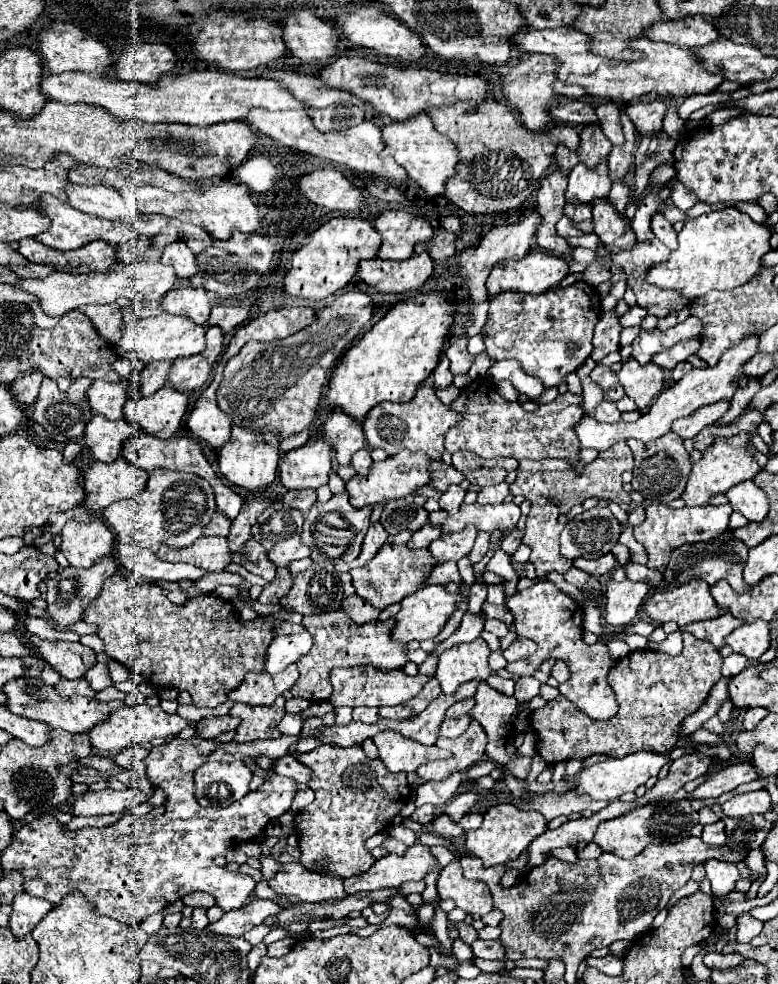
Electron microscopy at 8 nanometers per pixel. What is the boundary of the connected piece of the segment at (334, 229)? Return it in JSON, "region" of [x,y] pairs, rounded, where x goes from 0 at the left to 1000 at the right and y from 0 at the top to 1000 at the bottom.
{"region":[[[427,222],[424,226],[414,228],[406,236],[398,238],[396,248],[391,248],[383,256],[378,256],[375,272],[365,283],[365,295],[373,301],[388,301],[396,305],[411,305],[427,301],[432,295],[442,293],[455,283],[455,278],[460,276],[460,266],[465,262],[481,262],[486,258],[486,252],[488,252],[488,238],[476,222]]]}

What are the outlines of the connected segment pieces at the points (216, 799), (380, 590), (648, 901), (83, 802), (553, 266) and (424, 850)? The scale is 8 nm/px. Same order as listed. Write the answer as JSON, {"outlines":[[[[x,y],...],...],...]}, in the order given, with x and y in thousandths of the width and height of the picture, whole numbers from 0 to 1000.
{"outlines":[[[[265,774],[249,787],[252,813],[257,819],[296,819],[321,803],[324,783],[311,774]]],[[[524,539],[499,545],[499,549],[491,553],[491,557],[483,561],[483,565],[470,575],[450,579],[452,596],[455,596],[458,604],[486,620],[494,620],[496,616],[514,612],[524,604],[535,602],[537,596],[548,591],[553,579],[560,575],[560,571],[550,559],[524,559],[522,549],[527,545],[530,545],[530,541],[524,541]]],[[[887,850],[871,858],[859,858],[859,860],[835,858],[830,860],[830,864],[825,864],[825,868],[820,868],[812,874],[799,874],[781,866],[776,866],[766,874],[740,874],[738,878],[717,872],[707,872],[697,880],[684,882],[679,892],[658,902],[643,900],[643,892],[650,884],[648,880],[625,882],[620,874],[609,870],[594,870],[591,878],[596,882],[599,892],[625,896],[625,900],[635,911],[635,921],[648,929],[648,935],[643,937],[645,949],[640,955],[645,957],[653,976],[689,972],[689,974],[717,974],[722,978],[748,978],[769,963],[784,961],[792,955],[817,955],[820,951],[833,947],[841,931],[851,923],[856,923],[861,911],[887,894],[892,880],[913,872],[923,872],[931,876],[956,876],[959,868],[943,866],[936,860],[913,860],[902,856],[902,852]]],[[[161,798],[157,805],[149,805],[141,801],[131,805],[113,803],[111,807],[98,811],[93,827],[95,829],[126,829],[126,827],[165,825],[183,815],[188,815],[188,807],[177,801],[162,801]]],[[[684,254],[674,262],[645,264],[635,268],[630,283],[625,285],[627,299],[635,301],[645,295],[671,295],[694,299],[717,291],[730,278],[730,266],[720,260]]],[[[532,858],[519,870],[499,868],[478,878],[473,886],[445,892],[445,907],[476,907],[488,902],[512,902],[527,894],[545,894],[560,882],[563,874],[553,868],[553,860]]]]}

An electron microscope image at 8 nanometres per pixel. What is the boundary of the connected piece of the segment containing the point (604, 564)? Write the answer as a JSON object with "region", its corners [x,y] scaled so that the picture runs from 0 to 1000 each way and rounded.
{"region":[[[776,563],[776,565],[771,565],[771,567],[766,567],[766,569],[743,567],[743,569],[738,569],[738,575],[740,575],[740,577],[748,577],[751,581],[756,581],[756,583],[761,583],[761,585],[766,585],[766,587],[771,587],[771,585],[776,585],[779,581],[789,579],[789,577],[794,575],[794,569],[789,567],[789,563]]]}

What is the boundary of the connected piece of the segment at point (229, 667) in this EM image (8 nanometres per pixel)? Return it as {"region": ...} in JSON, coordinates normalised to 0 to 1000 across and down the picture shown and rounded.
{"region":[[[147,583],[136,587],[126,608],[121,608],[121,612],[108,618],[105,630],[126,638],[126,646],[136,654],[134,663],[144,671],[167,677],[167,681],[180,687],[190,687],[193,695],[201,699],[239,701],[247,707],[249,717],[254,720],[278,720],[280,715],[293,711],[293,705],[311,695],[319,683],[337,683],[342,679],[342,661],[355,648],[352,638],[362,634],[360,628],[326,628],[314,632],[311,628],[306,628],[301,614],[278,604],[252,606],[231,616],[221,614],[211,606],[206,596],[201,596],[198,591],[188,591],[175,583]]]}

